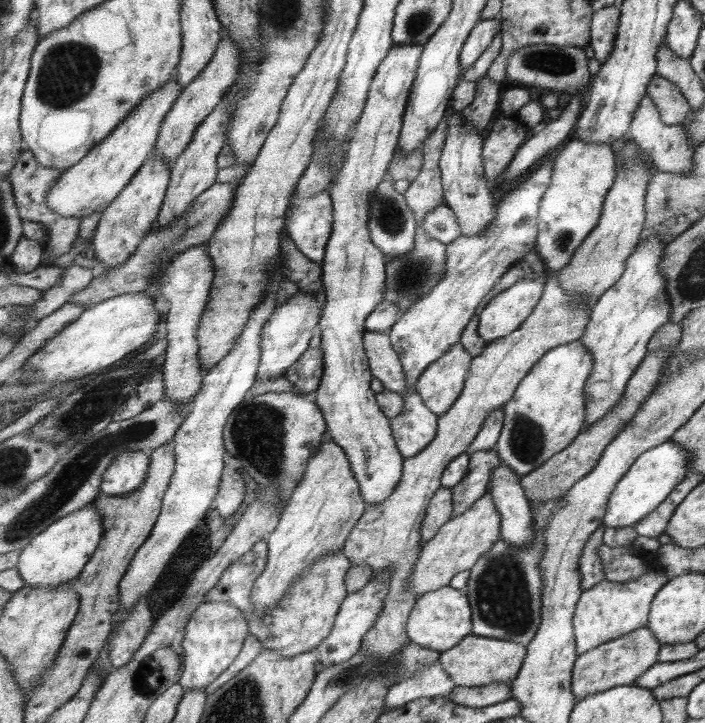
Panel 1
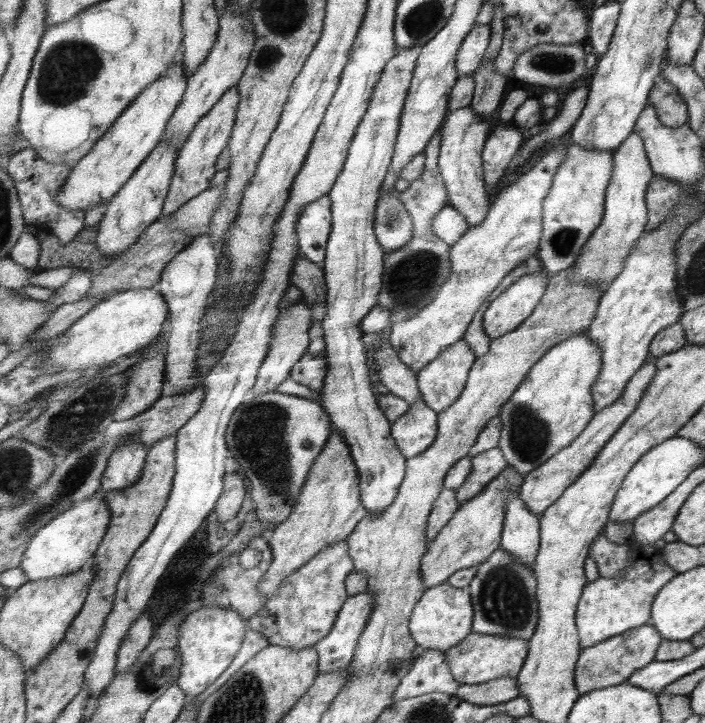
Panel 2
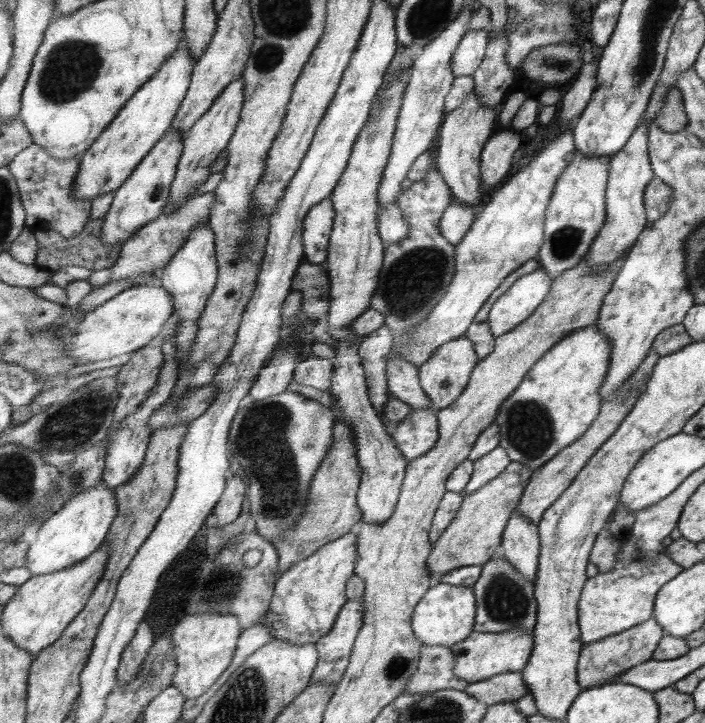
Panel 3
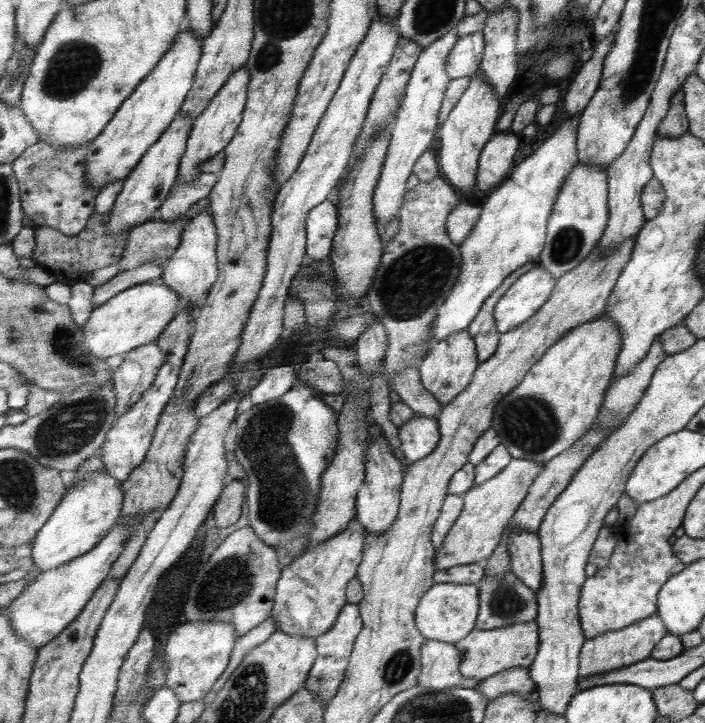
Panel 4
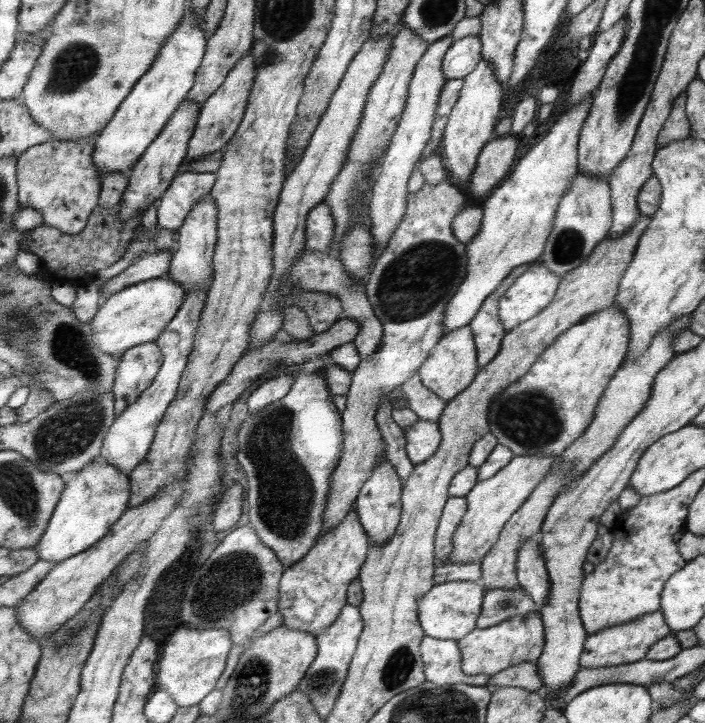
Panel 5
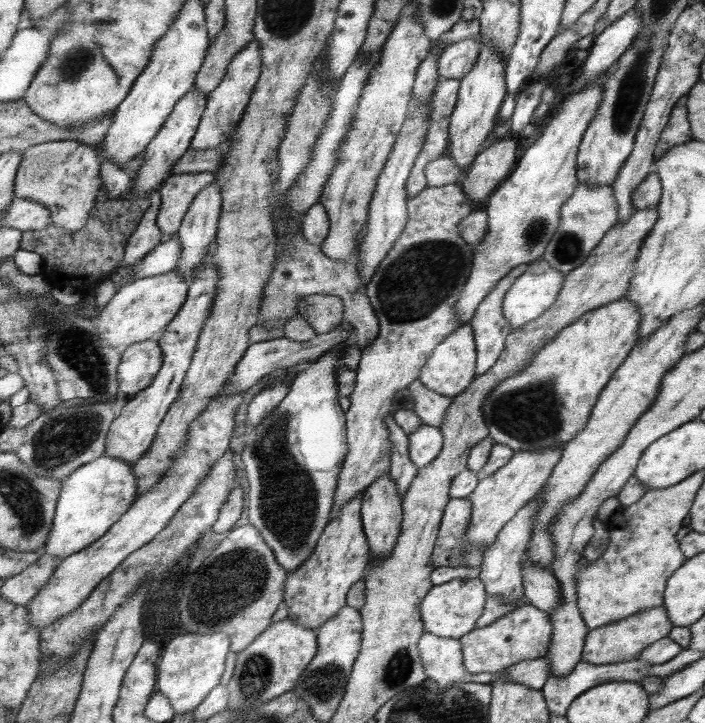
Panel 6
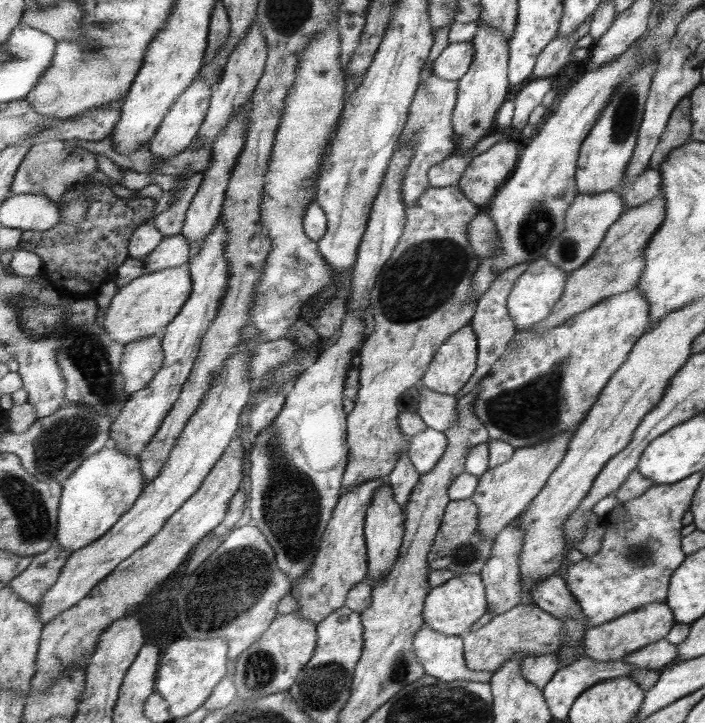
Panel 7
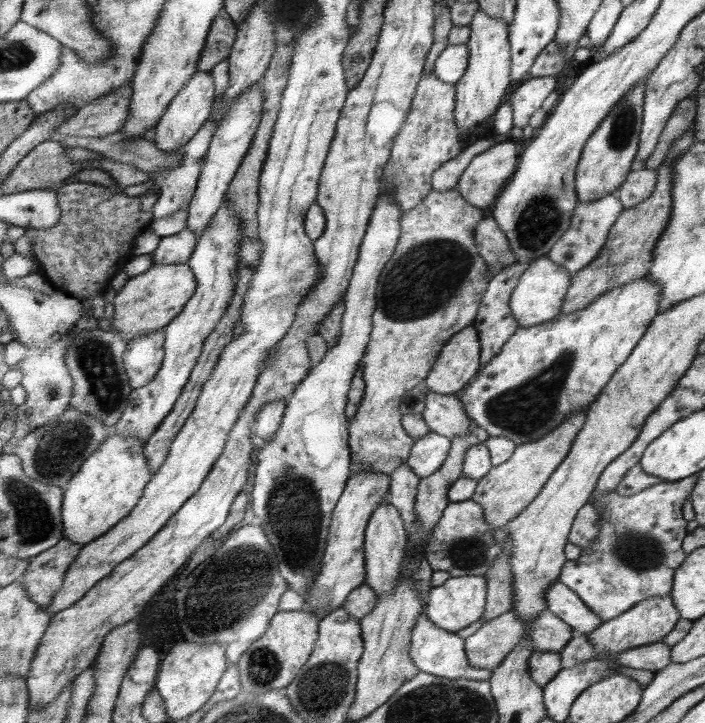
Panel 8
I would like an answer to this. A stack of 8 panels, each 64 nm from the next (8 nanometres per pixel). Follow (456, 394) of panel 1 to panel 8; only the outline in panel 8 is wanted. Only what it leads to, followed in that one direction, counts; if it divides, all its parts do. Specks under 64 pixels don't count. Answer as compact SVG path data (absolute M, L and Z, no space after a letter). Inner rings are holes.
M473 325L460 330L441 349L432 372L424 380L429 391L455 395L480 372L480 331Z

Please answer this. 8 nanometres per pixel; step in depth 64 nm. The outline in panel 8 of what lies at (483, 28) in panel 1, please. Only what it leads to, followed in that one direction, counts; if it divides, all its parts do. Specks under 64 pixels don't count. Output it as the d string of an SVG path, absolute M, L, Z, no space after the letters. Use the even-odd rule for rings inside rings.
M466 44L449 45L437 60L434 73L445 82L456 85L469 67L469 48Z

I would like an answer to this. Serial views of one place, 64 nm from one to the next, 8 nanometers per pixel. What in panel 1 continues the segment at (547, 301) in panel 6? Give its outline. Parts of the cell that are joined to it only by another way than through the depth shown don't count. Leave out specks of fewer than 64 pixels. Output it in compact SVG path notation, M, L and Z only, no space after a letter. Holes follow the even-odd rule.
M525 278L498 294L480 314L479 334L487 341L507 337L533 314L543 296L546 279Z

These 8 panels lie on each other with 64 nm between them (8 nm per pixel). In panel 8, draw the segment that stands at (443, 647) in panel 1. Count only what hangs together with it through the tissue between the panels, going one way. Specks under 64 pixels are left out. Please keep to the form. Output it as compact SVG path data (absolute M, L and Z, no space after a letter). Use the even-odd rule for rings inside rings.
M450 576L444 583L430 590L426 613L439 628L444 628L451 633L459 633L460 630L471 626L484 616L487 600L488 579L484 576Z

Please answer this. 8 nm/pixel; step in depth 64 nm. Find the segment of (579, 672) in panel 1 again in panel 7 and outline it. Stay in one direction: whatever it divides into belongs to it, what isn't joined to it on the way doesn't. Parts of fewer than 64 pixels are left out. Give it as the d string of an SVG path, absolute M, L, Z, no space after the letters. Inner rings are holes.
M652 602L611 622L587 628L584 635L584 650L587 650L587 657L595 658L599 662L625 660L632 652L663 639L675 623L672 609L667 602Z

